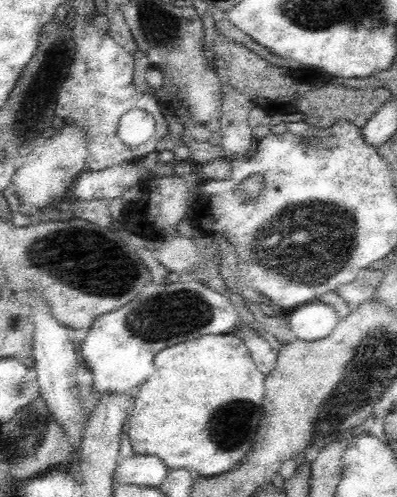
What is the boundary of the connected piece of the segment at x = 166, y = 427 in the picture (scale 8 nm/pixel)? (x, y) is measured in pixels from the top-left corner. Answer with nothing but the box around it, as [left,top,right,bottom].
[128,334,265,477]

